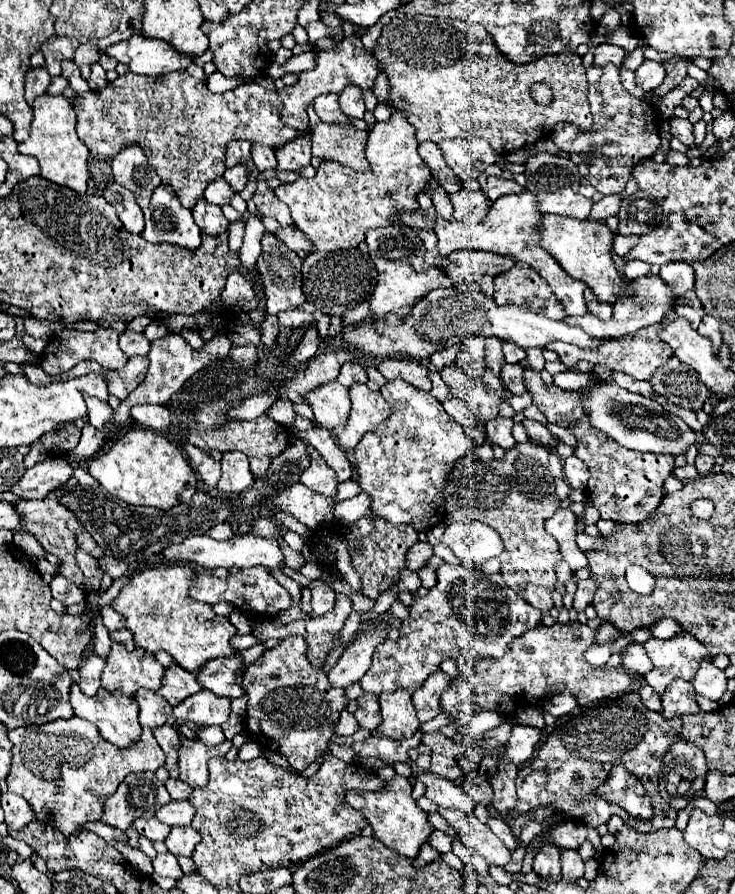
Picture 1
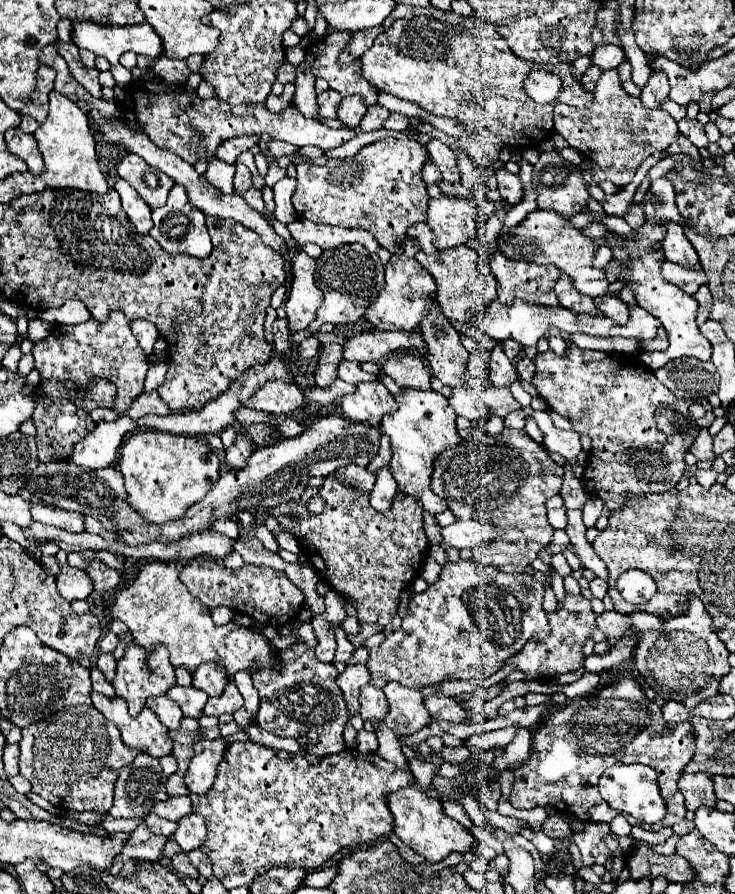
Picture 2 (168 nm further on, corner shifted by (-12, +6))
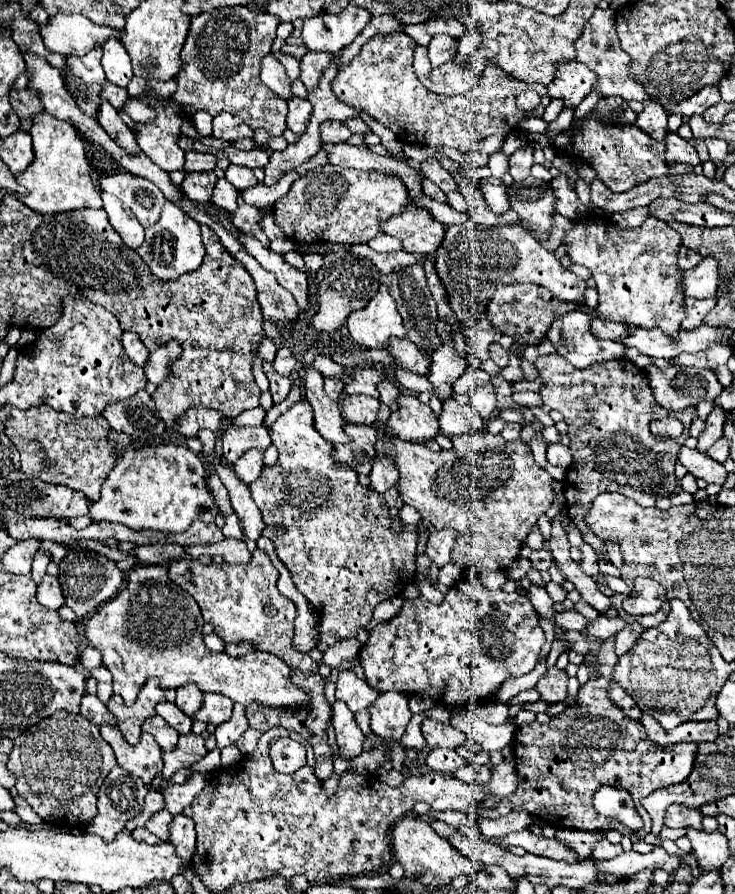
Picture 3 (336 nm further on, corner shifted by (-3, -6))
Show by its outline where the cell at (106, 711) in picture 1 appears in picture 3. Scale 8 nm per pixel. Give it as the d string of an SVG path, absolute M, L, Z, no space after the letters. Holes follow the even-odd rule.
M104 725L100 727L100 733L106 743L114 749L116 761L124 771L138 775L146 785L152 783L152 779L162 771L162 749L154 741L152 735L142 733L142 739L138 745L128 745L124 735L118 731L118 727Z

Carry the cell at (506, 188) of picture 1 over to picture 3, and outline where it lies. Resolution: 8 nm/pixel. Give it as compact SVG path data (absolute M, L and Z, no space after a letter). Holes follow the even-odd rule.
M488 177L482 179L478 183L478 188L480 188L486 203L496 215L502 215L510 209L508 205L508 195L506 195L506 186L499 178Z

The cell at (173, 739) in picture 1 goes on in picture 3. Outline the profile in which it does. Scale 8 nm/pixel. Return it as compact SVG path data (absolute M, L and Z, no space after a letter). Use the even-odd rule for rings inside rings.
M196 733L180 735L178 747L172 749L172 751L162 753L162 759L164 759L162 775L164 775L164 779L170 779L178 769L192 767L194 763L204 759L206 753L208 753L208 749L204 747L204 737L202 735L196 735Z

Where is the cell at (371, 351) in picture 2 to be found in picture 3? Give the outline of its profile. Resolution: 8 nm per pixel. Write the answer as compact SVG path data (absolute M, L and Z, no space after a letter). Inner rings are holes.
M408 337L402 339L390 339L388 351L394 355L398 361L398 367L408 369L418 375L428 375L430 373L430 355L416 347Z

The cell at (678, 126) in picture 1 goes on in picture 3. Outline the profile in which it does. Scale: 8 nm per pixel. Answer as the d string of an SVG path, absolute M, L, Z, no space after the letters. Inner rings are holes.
M668 133L666 135L666 161L672 163L686 163L696 167L700 163L698 151L690 141L684 141L678 133Z

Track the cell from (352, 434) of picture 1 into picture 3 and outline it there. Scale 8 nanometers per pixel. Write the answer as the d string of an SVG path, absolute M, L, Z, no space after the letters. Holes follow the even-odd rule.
M354 395L342 397L342 415L346 423L352 425L372 425L378 415L380 401L370 395Z

